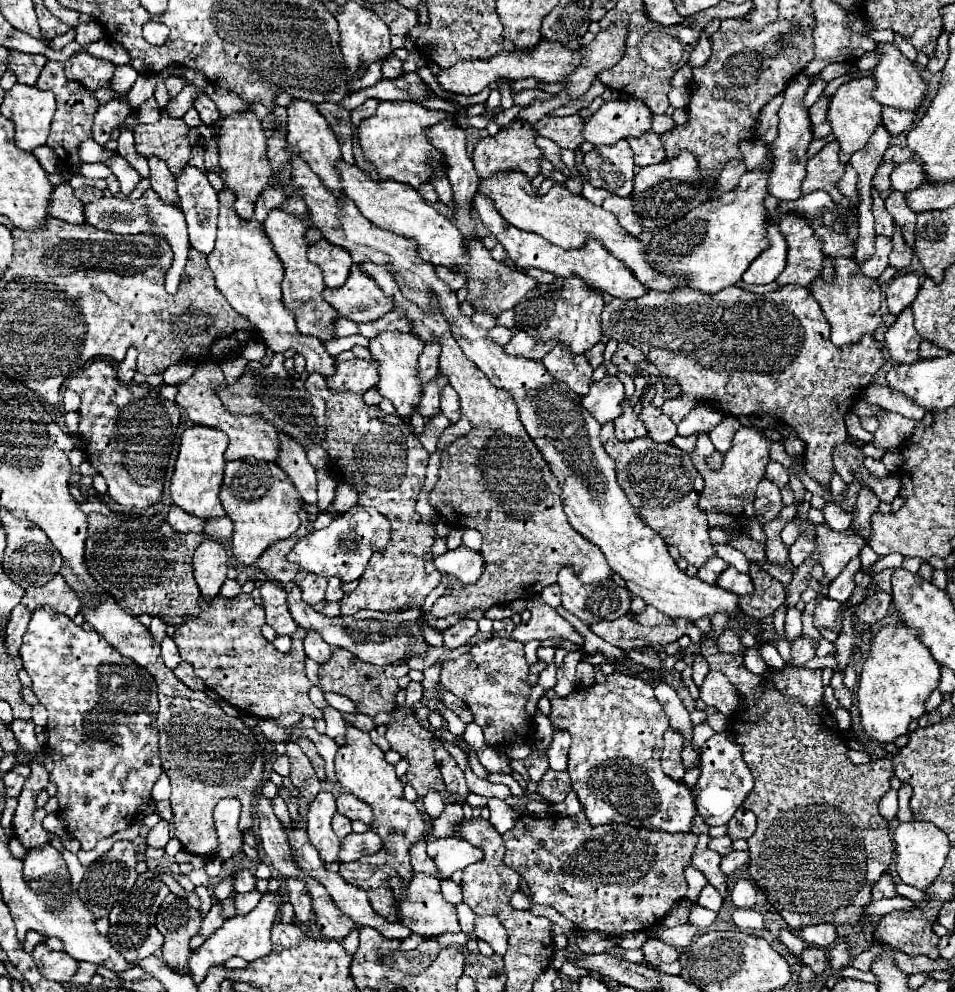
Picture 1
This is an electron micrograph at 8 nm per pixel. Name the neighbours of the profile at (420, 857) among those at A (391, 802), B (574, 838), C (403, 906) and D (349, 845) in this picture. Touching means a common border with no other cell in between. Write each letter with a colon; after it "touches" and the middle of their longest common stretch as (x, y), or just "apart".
A: touches (410, 855)
B: apart
C: touches (428, 874)
D: apart

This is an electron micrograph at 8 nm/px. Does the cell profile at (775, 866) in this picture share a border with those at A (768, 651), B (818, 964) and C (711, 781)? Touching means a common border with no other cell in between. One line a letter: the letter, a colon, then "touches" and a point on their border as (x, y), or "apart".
A: touches (777, 670)
B: apart
C: touches (745, 763)

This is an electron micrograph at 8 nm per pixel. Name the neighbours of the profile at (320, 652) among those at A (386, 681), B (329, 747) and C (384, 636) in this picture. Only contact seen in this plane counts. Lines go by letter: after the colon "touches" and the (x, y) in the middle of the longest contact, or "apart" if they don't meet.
A: touches (327, 659)
B: apart
C: touches (321, 636)

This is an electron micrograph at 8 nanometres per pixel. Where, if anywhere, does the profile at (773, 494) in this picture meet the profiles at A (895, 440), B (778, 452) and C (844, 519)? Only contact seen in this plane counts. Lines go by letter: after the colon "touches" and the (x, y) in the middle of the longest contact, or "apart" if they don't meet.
A: apart
B: apart
C: apart

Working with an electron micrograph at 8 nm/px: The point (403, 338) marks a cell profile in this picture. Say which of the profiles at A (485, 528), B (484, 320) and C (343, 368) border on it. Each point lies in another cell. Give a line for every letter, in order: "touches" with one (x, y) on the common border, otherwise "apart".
A: touches (417, 335)
B: apart
C: touches (378, 370)

